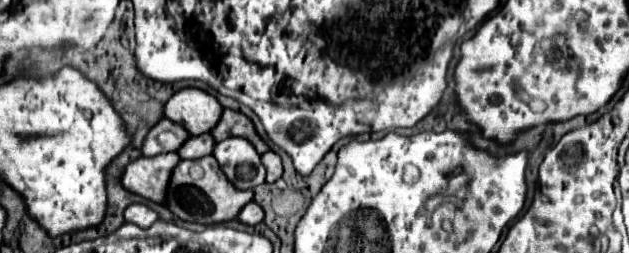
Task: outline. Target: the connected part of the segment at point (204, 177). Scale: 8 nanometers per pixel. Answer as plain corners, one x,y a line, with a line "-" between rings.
203,156
199,160
181,160
169,180
169,188
165,194
165,206
177,218
185,222
199,222
199,224
219,224
233,220
239,214
243,204
251,202
251,190
237,190
233,184
221,174
219,164
215,164
213,156

